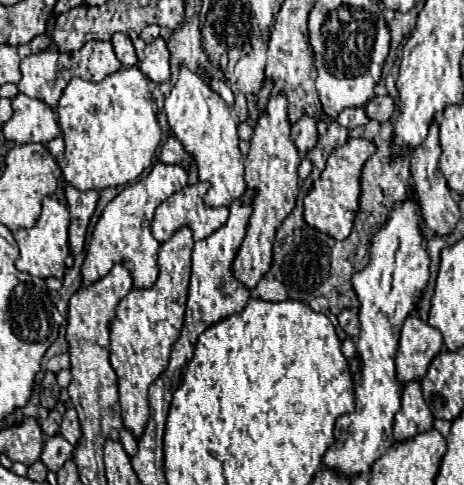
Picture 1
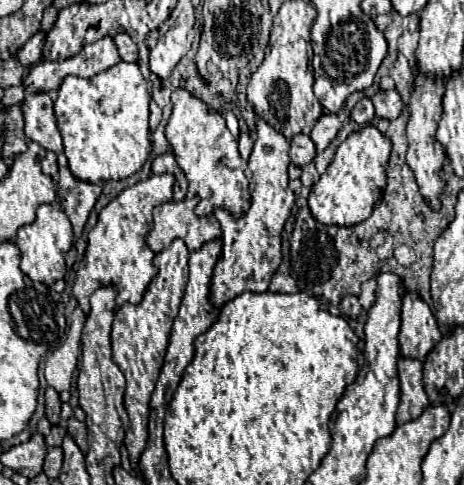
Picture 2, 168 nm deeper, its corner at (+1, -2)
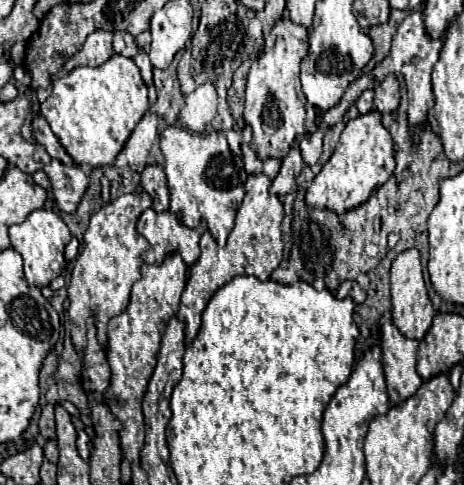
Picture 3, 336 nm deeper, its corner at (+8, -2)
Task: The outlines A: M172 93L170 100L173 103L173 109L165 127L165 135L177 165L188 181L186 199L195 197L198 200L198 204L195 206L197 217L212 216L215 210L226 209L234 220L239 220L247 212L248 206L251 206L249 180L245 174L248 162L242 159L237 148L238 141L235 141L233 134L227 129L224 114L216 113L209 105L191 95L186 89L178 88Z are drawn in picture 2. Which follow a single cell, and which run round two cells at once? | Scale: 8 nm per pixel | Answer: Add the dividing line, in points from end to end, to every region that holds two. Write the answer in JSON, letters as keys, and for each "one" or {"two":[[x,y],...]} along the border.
{"A":"one"}

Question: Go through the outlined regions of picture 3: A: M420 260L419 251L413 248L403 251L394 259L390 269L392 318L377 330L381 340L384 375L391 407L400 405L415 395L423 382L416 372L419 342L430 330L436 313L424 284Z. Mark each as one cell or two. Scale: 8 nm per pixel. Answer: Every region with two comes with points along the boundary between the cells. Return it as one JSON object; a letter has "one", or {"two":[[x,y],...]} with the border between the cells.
{"A":{"two":[[391,319],[391,322],[401,334],[418,342]]}}

